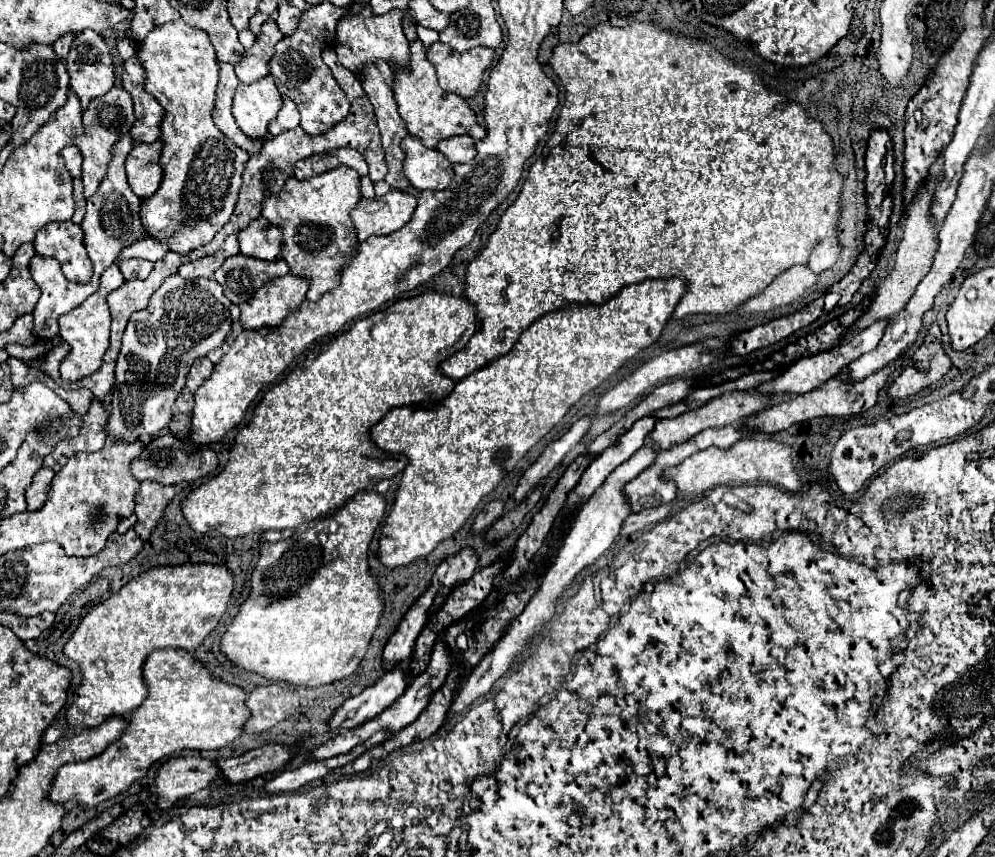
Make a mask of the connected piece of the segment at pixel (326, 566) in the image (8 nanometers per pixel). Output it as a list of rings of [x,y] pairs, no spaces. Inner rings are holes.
[[[361,492],[361,494],[353,496],[353,500],[349,500],[345,506],[341,506],[335,512],[331,512],[331,518],[321,518],[319,524],[311,526],[309,530],[305,530],[301,534],[295,532],[295,534],[291,534],[291,538],[279,540],[279,542],[273,542],[273,544],[263,544],[261,546],[261,554],[259,554],[259,562],[257,562],[257,566],[253,568],[253,574],[251,574],[251,592],[245,598],[245,602],[241,604],[239,614],[233,618],[231,626],[223,634],[223,638],[221,638],[221,652],[235,666],[239,666],[239,668],[243,668],[247,672],[265,676],[267,680],[271,680],[275,684],[289,684],[289,686],[307,686],[307,688],[313,688],[313,686],[325,686],[325,684],[331,684],[335,680],[341,680],[341,678],[351,676],[357,670],[359,662],[363,660],[363,656],[367,652],[367,646],[369,646],[369,640],[373,636],[373,630],[377,628],[379,616],[383,612],[383,604],[381,604],[381,596],[379,596],[379,586],[371,578],[369,568],[367,568],[369,542],[371,542],[371,538],[373,538],[373,534],[375,534],[381,518],[383,518],[383,514],[385,514],[385,498],[379,496],[379,494],[375,494],[375,492]],[[319,532],[327,532],[327,538],[317,538]]]

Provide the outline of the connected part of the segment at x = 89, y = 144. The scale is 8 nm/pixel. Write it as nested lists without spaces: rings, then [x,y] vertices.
[[[113,86],[107,94],[99,96],[99,98],[93,98],[89,102],[89,108],[83,112],[83,128],[85,132],[73,140],[73,146],[79,148],[81,156],[83,156],[83,166],[81,166],[81,182],[83,182],[83,188],[85,188],[85,198],[91,198],[97,188],[99,188],[99,182],[103,180],[105,172],[107,172],[107,164],[111,160],[111,146],[117,142],[117,138],[125,132],[131,130],[135,122],[135,116],[133,116],[133,102],[131,102],[131,96],[129,92],[125,92],[125,88],[119,88],[119,86]]]

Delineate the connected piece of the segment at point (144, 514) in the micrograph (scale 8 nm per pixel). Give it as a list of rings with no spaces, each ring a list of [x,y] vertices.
[[[149,480],[141,482],[141,488],[135,494],[135,516],[137,516],[135,532],[141,536],[141,540],[149,538],[151,530],[163,516],[163,510],[169,504],[169,500],[187,486],[189,486],[187,482],[175,486],[163,486],[159,482],[149,482]]]

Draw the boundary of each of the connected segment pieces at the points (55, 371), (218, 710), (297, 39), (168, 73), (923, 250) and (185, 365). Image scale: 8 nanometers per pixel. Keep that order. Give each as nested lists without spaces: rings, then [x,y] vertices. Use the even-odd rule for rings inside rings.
[[[53,346],[45,358],[45,364],[41,364],[41,368],[45,368],[45,372],[49,372],[49,376],[53,376],[57,384],[61,384],[59,366],[67,354],[69,354],[69,346]]]
[[[167,648],[167,650],[155,650],[147,656],[143,664],[143,680],[147,686],[147,698],[139,708],[131,712],[131,718],[127,722],[127,728],[123,730],[121,738],[113,742],[103,754],[87,760],[87,762],[75,762],[75,764],[63,764],[51,784],[49,800],[57,804],[65,804],[69,800],[77,800],[79,806],[97,806],[119,792],[127,790],[135,780],[141,780],[149,768],[161,760],[171,756],[173,752],[181,750],[217,750],[227,746],[231,740],[235,740],[241,734],[243,724],[249,718],[249,710],[245,708],[245,692],[233,684],[227,684],[223,680],[217,680],[209,674],[207,668],[199,664],[187,650],[179,648]]]
[[[329,2],[311,6],[301,14],[295,32],[277,42],[275,54],[269,60],[269,74],[275,78],[281,96],[289,96],[297,104],[301,112],[301,128],[311,136],[331,130],[349,112],[349,100],[345,98],[343,90],[339,88],[339,84],[335,82],[335,78],[331,76],[329,68],[323,64],[321,58],[323,50],[333,48],[335,26],[339,18],[343,18],[347,12],[359,12],[359,4],[353,4],[351,8],[345,10]]]
[[[183,20],[167,22],[147,34],[137,56],[147,72],[145,90],[153,94],[167,112],[161,124],[163,150],[159,164],[163,168],[163,180],[159,190],[143,200],[139,218],[151,240],[167,244],[171,252],[185,256],[211,242],[219,228],[231,218],[249,154],[235,146],[213,124],[211,112],[219,68],[205,32],[187,26]]]
[[[933,176],[929,178],[929,188],[925,188],[925,192],[921,192],[921,196],[911,204],[911,208],[907,212],[905,234],[903,234],[903,240],[901,240],[899,250],[895,254],[895,264],[893,264],[891,272],[879,282],[879,286],[873,294],[871,306],[861,316],[861,320],[857,320],[857,324],[853,324],[851,330],[865,328],[865,326],[869,326],[869,324],[873,324],[875,320],[881,320],[881,318],[893,318],[909,302],[909,296],[913,294],[913,290],[919,284],[921,276],[925,276],[925,272],[929,272],[931,262],[933,262],[933,254],[937,250],[937,226],[933,226],[933,222],[929,220],[931,180],[933,180]]]
[[[175,274],[161,284],[145,310],[131,316],[115,370],[115,380],[121,388],[113,388],[105,426],[113,444],[149,440],[171,422],[173,404],[185,386],[191,364],[223,346],[231,332],[229,306],[231,302],[215,280],[185,280]],[[167,354],[171,354],[171,362],[165,360]]]

